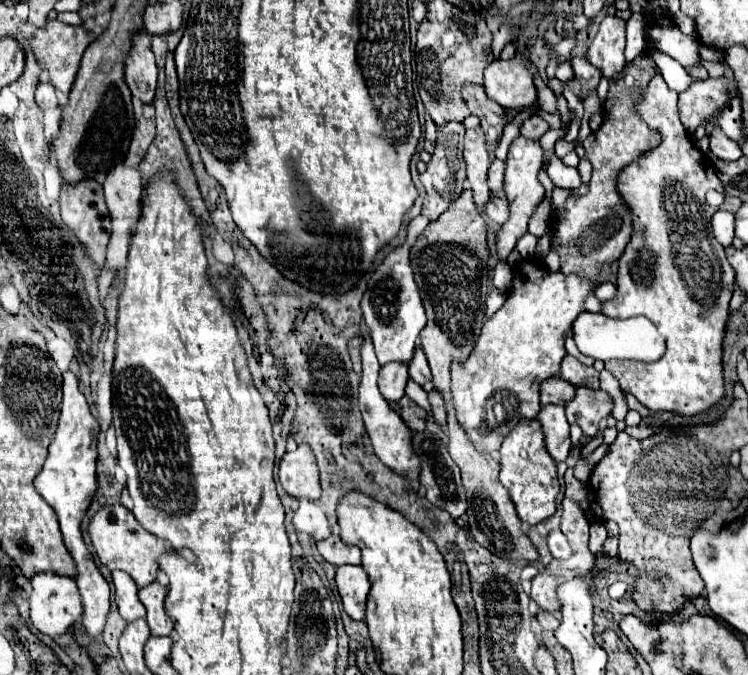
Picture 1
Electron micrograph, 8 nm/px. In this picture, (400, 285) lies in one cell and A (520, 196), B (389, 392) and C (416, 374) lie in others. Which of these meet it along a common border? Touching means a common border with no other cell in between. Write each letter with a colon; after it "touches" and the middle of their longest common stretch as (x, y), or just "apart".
A: apart
B: touches (395, 361)
C: touches (413, 353)

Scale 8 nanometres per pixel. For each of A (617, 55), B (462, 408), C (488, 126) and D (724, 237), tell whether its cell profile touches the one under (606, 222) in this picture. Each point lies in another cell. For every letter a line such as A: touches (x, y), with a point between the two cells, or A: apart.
A: touches (619, 74)
B: touches (585, 278)
C: apart
D: apart

